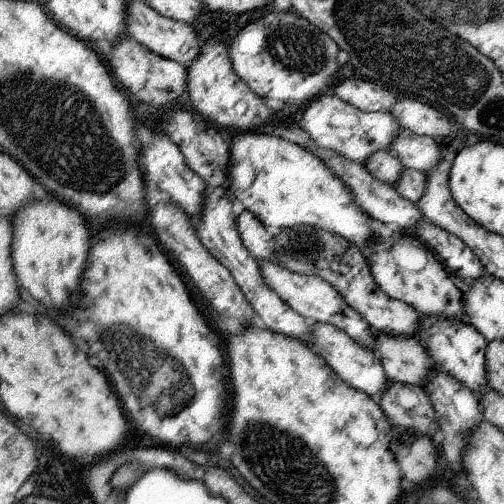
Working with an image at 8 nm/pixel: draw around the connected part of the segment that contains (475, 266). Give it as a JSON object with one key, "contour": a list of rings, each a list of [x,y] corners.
{"contour":[[[427,219],[416,226],[415,232],[447,265],[448,272],[460,280],[478,280],[486,273],[478,257],[454,234],[438,228]]]}

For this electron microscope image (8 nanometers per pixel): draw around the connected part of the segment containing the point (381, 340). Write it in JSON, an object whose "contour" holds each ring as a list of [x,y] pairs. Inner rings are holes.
{"contour":[[[373,332],[376,336],[374,351],[382,360],[387,379],[400,384],[416,384],[424,388],[437,368],[428,352],[416,337],[390,336]]]}

